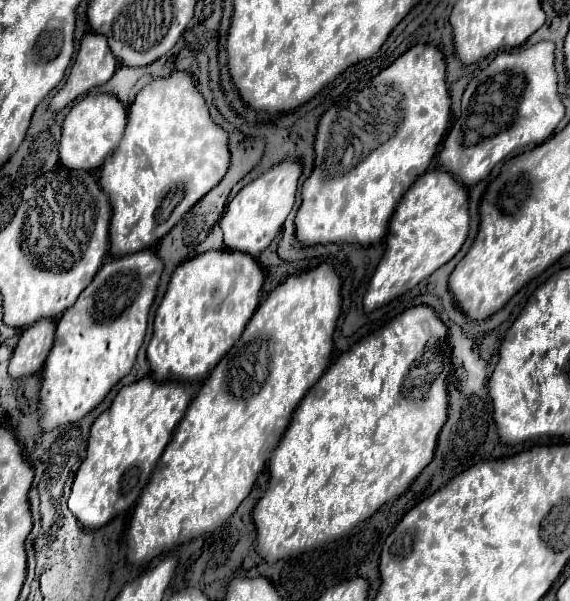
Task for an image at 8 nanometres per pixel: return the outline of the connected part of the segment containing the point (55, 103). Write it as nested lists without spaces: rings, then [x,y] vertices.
[[[87,33],[81,39],[81,47],[77,51],[71,73],[69,73],[65,85],[61,87],[61,91],[57,91],[51,97],[49,109],[51,111],[65,109],[79,95],[87,93],[93,87],[107,83],[113,77],[115,69],[117,69],[117,59],[109,51],[105,35]]]

